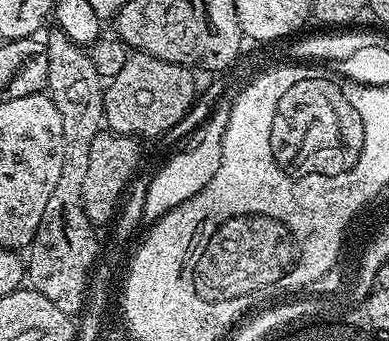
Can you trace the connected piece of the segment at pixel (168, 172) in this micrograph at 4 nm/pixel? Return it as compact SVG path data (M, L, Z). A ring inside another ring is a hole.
M219 101L214 104L207 121L200 129L201 137L198 143L172 156L160 171L148 182L146 203L143 209L143 222L153 225L167 215L172 209L179 207L184 201L190 200L200 190L204 189L220 167L220 157L223 149L224 129L227 128L227 117L230 115L229 104Z

